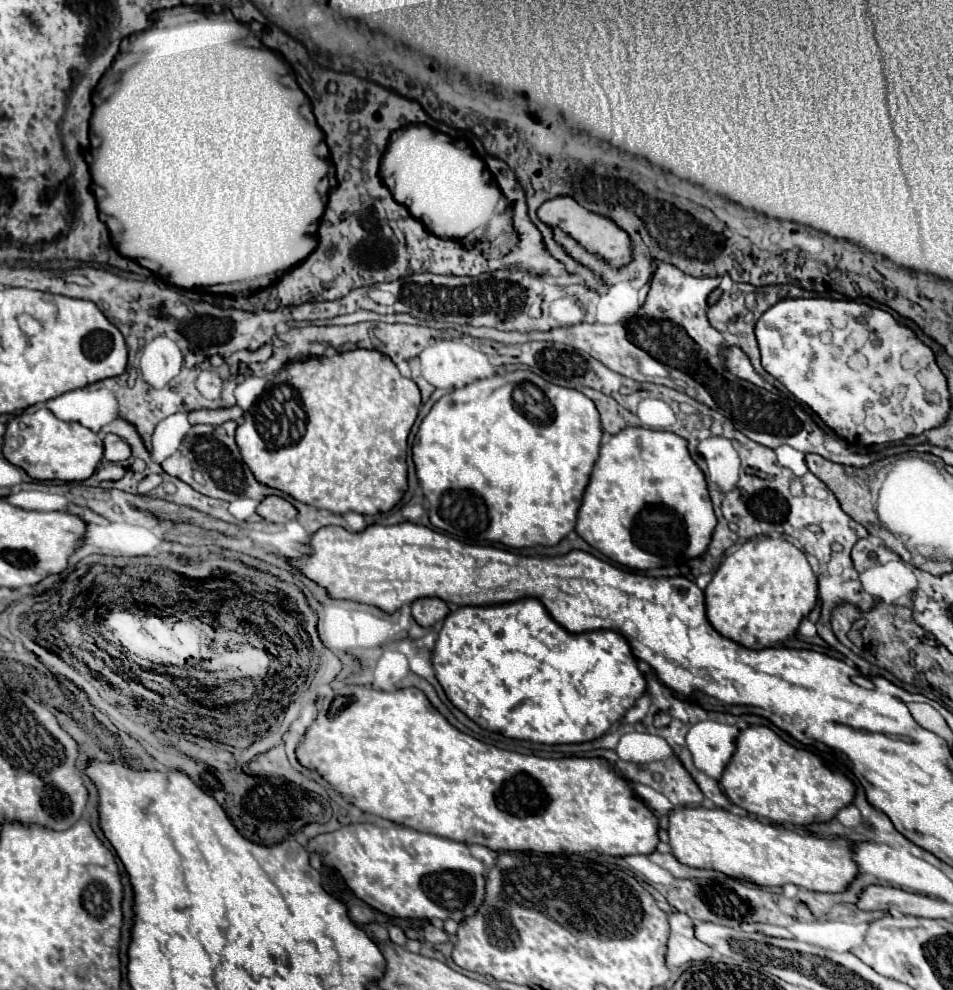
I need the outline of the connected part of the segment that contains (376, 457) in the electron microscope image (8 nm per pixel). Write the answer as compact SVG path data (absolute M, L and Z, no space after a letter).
M352 350L352 352L344 352L344 354L336 354L334 358L308 358L304 362L294 362L290 366L286 366L262 392L262 396L258 396L258 400L252 404L252 408L244 414L244 424L238 426L236 430L236 444L240 448L242 460L248 464L248 468L254 472L256 480L262 482L264 486L282 490L284 494L316 506L316 508L324 508L336 514L346 514L346 512L358 512L358 514L378 514L378 512L388 512L392 510L404 496L404 492L408 490L407 482L407 451L408 451L408 434L410 428L416 422L418 416L418 406L420 406L420 390L418 386L410 380L404 378L396 364L388 358L382 356L378 350Z

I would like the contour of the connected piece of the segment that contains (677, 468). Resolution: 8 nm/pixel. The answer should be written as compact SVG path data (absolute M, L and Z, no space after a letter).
M624 428L600 448L600 456L594 464L578 510L576 532L612 562L634 570L650 570L698 558L708 548L714 526L716 514L712 510L704 474L690 458L684 438L664 430Z

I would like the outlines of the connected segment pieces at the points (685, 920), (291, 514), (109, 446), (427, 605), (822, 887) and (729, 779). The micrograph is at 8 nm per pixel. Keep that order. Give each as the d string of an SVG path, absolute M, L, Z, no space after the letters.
M674 912L670 916L670 938L666 948L666 964L670 968L678 968L688 962L706 960L710 956L712 948L708 944L702 944L694 936L694 920L686 914Z
M268 496L260 506L258 506L258 514L264 518L264 520L270 520L270 522L276 522L276 524L284 524L284 522L290 522L290 520L296 520L298 518L298 512L296 508L280 498L280 496Z
M106 434L104 436L104 458L108 462L122 462L130 458L130 446L120 436Z
M420 598L412 604L412 616L424 628L440 624L446 618L446 614L448 614L448 604L438 598Z
M682 806L668 814L670 848L676 860L692 868L724 872L730 878L784 886L788 882L816 892L842 892L858 874L850 856L850 842L844 838L822 840L816 836L800 836L792 830L780 830L774 824L758 822L750 816L736 816L720 808Z
M750 726L740 732L736 752L724 768L720 786L732 804L750 814L768 818L774 824L798 826L830 822L838 810L852 802L856 790L850 778L830 770L818 754L790 746L766 726Z

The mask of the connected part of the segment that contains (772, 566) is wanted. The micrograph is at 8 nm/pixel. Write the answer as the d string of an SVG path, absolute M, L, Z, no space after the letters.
M766 538L748 540L728 554L704 594L710 624L722 636L760 650L780 646L796 634L800 622L816 606L818 584L802 550L788 540Z

